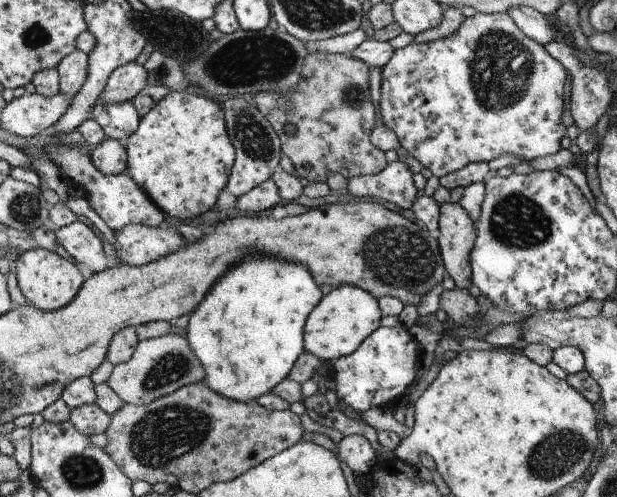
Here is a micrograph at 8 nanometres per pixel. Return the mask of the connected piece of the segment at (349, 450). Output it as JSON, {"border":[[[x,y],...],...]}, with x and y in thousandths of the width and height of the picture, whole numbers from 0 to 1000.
{"border":[[[564,875],[546,893],[551,926],[572,946],[574,952],[596,956],[609,934],[608,903],[600,887],[587,875]]]}

